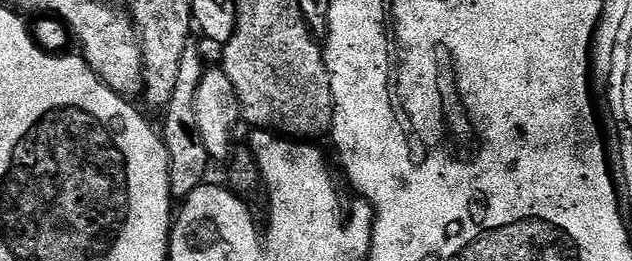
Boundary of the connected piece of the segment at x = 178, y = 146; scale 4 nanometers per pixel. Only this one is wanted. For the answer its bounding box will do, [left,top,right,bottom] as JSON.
[162,41,210,201]

